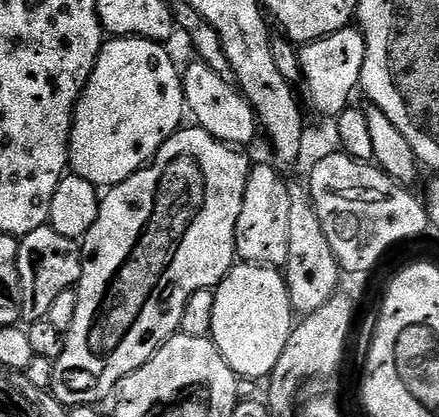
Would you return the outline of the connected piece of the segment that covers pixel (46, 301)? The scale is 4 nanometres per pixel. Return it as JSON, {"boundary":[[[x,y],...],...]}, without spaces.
{"boundary":[[[49,225],[21,236],[18,244],[20,305],[22,323],[29,325],[47,318],[60,293],[77,288],[82,276],[82,249],[75,240],[56,233]]]}

